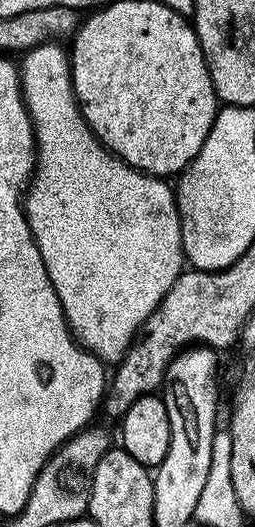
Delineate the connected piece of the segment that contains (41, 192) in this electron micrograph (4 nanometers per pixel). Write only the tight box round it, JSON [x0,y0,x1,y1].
[19,49,185,365]

